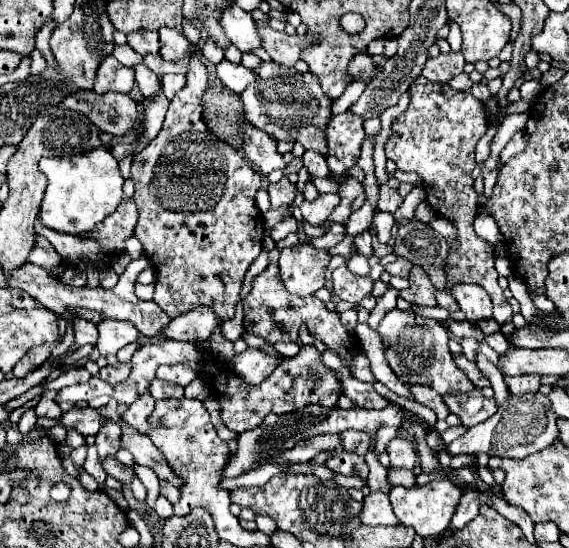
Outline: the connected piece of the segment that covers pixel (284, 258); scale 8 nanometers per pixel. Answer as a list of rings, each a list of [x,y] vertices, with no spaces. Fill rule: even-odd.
[[[298,243],[296,247],[280,251],[280,279],[288,293],[306,297],[324,287],[324,267],[330,255],[324,249]]]

